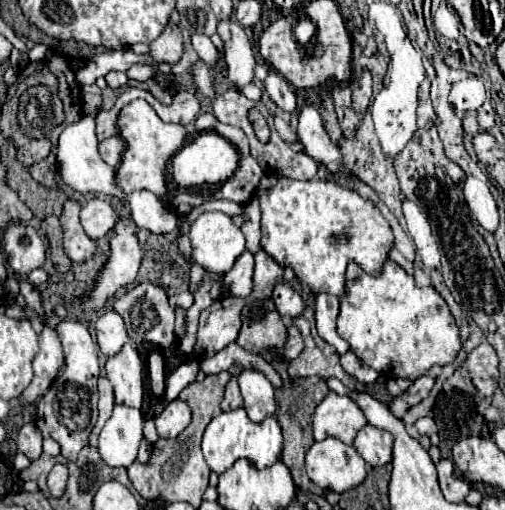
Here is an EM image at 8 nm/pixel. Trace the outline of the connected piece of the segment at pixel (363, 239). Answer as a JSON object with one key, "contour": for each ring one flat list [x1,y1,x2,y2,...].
{"contour":[[279,177,275,189,259,195,261,203,261,245,263,251,273,257,281,267,291,267,303,289,309,293,329,293,335,297,345,295,345,269,349,263,359,265,369,275,379,275,385,261,389,259,389,251,393,247,393,231,383,213,357,191,339,185,337,181,327,179,311,179,299,181,289,177]]}

